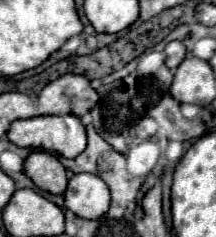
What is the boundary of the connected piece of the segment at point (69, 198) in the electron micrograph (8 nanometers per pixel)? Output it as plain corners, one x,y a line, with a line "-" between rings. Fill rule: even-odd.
75,174
63,193
65,207
83,219
99,219
109,209
109,188
97,175

